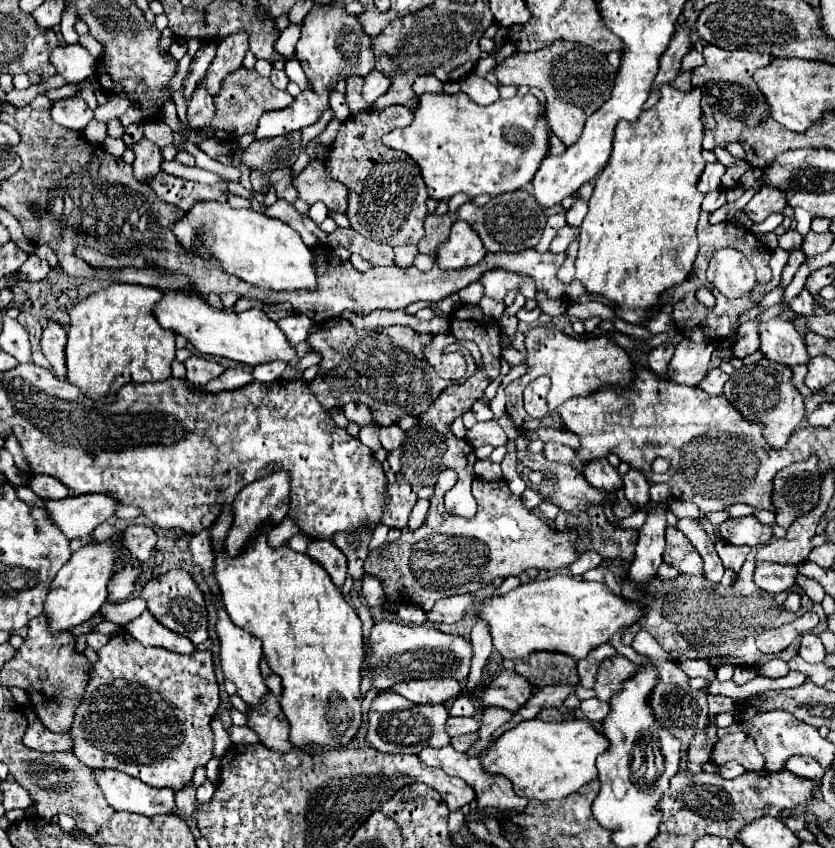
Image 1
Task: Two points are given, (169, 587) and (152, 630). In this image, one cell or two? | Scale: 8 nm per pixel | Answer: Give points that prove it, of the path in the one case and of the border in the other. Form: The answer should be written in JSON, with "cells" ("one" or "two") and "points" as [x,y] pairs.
{"cells":"two","points":[[147,610],[164,627],[168,627],[170,631],[175,631],[177,634],[184,635],[195,646]]}

